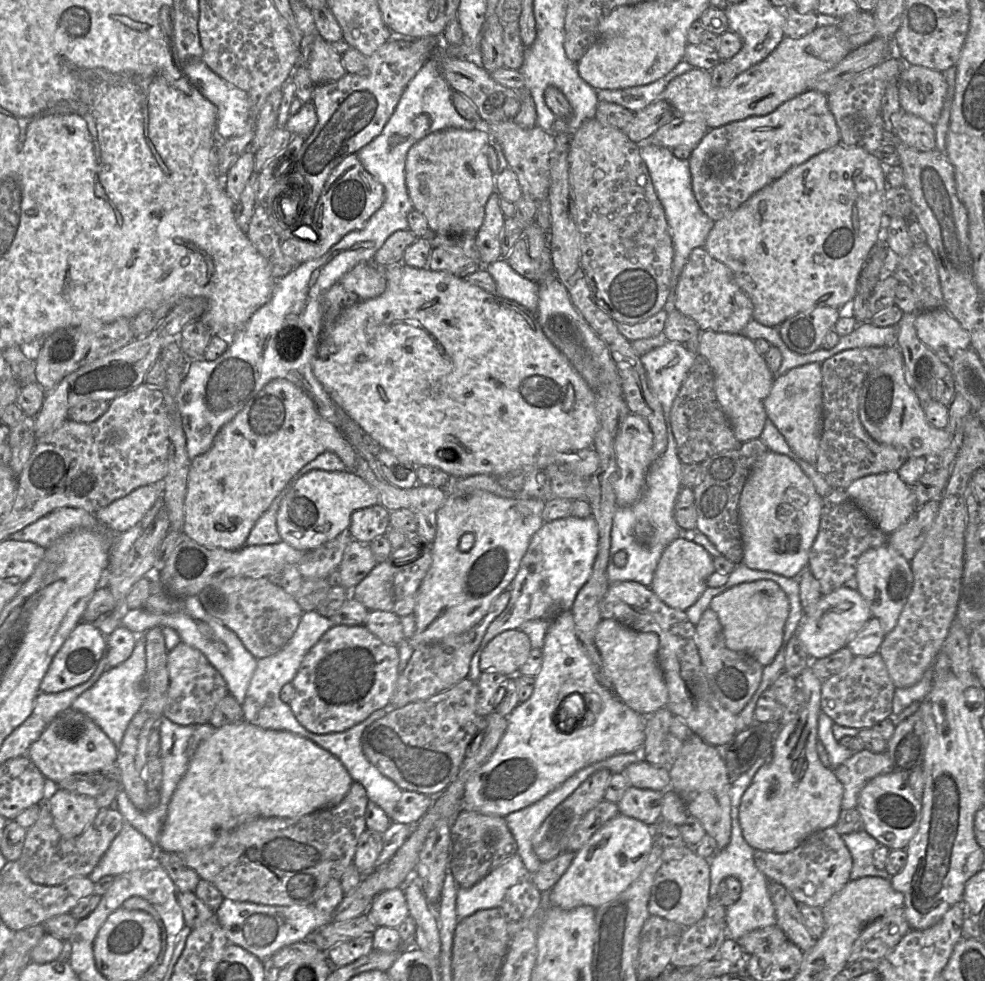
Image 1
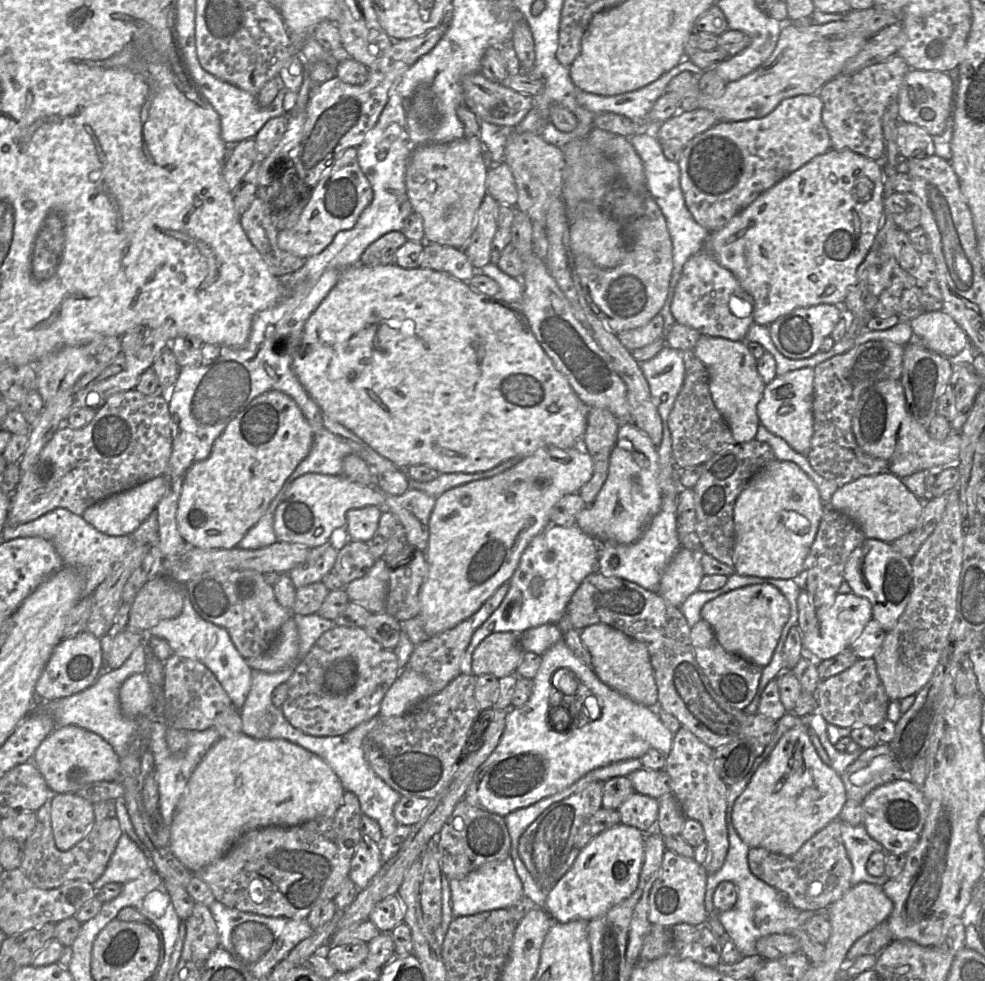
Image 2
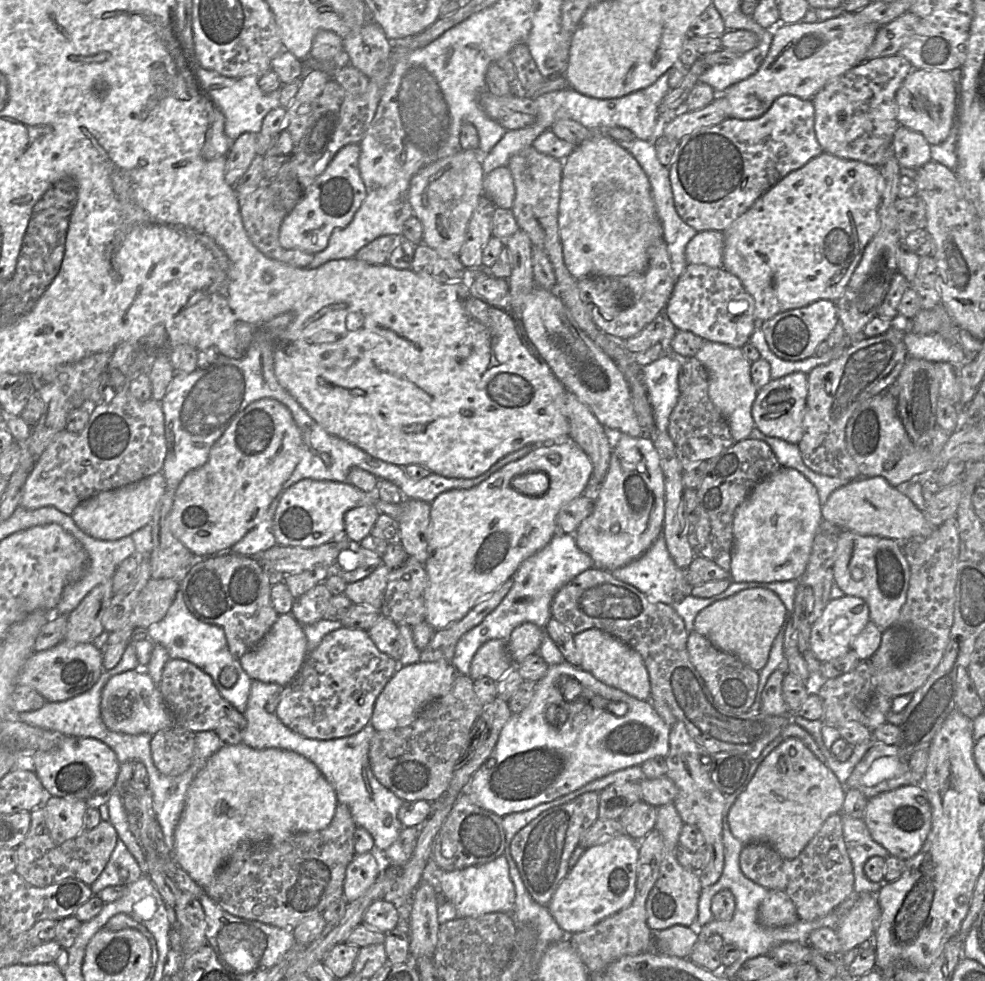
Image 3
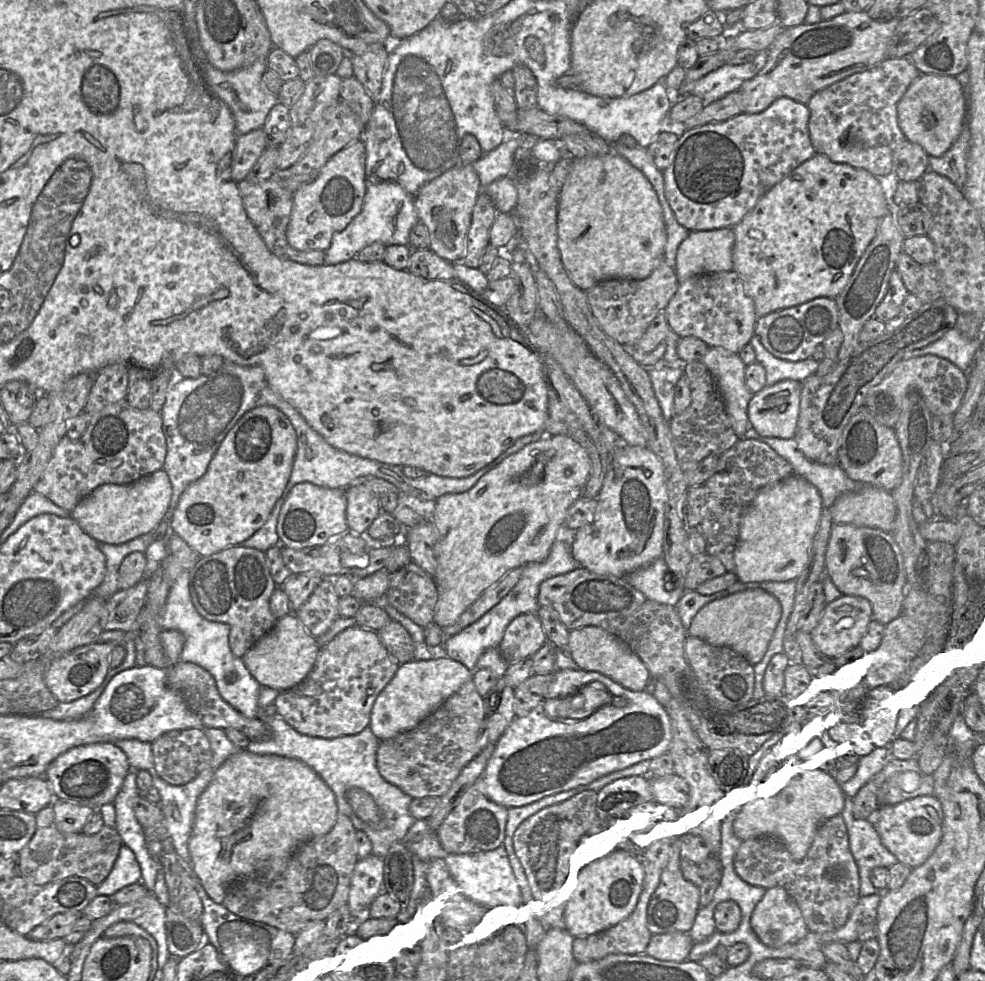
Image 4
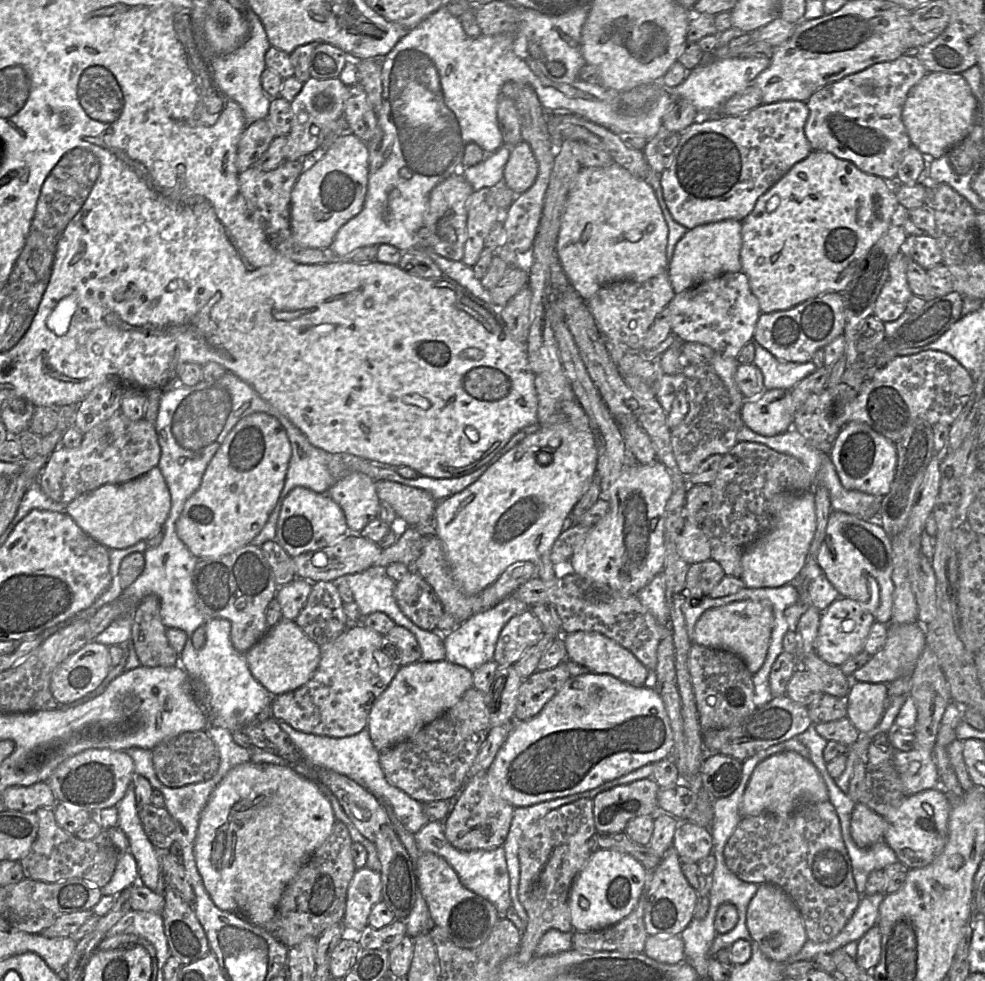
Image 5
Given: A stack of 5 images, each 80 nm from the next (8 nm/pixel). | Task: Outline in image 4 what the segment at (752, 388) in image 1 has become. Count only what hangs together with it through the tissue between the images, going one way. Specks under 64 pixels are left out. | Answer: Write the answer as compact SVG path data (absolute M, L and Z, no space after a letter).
M708 347L701 362L714 376L732 428L742 438L750 427L747 407L752 393L745 383L745 364L736 353Z

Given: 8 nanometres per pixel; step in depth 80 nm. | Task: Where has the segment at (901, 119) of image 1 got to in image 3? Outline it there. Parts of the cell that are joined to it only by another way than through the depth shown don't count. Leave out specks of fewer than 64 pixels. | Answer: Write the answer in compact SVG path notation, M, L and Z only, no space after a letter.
M899 125L892 140L892 152L900 167L918 169L930 157L930 144L914 130Z

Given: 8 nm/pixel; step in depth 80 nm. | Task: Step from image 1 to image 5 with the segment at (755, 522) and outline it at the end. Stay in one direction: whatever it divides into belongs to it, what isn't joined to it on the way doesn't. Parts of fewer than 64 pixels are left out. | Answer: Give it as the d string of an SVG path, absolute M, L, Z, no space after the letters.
M814 489L800 493L781 493L771 502L773 527L743 553L740 579L746 588L774 588L792 582L804 564L816 531Z

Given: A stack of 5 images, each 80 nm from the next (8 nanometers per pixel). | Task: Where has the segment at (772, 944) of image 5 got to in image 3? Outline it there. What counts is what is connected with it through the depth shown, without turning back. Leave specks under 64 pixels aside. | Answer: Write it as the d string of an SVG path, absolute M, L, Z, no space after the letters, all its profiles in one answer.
M768 890L758 908L759 923L766 927L784 927L797 920L796 908L789 896L780 890Z

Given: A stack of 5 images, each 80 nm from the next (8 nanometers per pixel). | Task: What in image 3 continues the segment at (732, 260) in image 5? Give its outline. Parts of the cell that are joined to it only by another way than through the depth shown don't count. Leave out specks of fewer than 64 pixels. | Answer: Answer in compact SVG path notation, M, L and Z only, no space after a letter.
M712 230L697 232L686 245L685 260L687 264L720 268L723 266L723 246L723 232Z

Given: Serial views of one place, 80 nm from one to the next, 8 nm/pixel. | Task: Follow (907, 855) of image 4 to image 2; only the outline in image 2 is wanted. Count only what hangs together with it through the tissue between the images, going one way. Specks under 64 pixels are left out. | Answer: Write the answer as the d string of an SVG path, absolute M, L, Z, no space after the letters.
M897 779L871 791L862 806L863 825L869 836L883 846L883 851L907 854L915 846L927 818L927 804L921 788L908 779Z

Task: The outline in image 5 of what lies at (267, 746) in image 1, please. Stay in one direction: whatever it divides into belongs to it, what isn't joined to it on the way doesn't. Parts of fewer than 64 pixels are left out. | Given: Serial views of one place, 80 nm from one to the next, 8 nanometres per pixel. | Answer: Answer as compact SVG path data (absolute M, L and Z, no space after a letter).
M251 761L233 767L223 777L210 795L207 804L201 813L196 838L194 841L196 866L211 900L219 909L237 913L250 921L252 924L266 928L266 925L275 917L277 905L283 890L295 877L301 867L309 861L314 851L330 836L335 822L336 817L334 815L331 803L321 792L318 784L315 781L312 781L299 774L292 767L288 765L266 763L257 764Z

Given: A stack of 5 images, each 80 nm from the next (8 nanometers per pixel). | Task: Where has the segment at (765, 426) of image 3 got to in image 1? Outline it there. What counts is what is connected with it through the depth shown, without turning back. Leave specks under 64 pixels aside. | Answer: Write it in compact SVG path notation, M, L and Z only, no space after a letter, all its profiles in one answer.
M808 363L792 368L783 375L775 375L770 393L764 400L764 407L767 418L783 435L791 450L815 466L822 424L821 363Z

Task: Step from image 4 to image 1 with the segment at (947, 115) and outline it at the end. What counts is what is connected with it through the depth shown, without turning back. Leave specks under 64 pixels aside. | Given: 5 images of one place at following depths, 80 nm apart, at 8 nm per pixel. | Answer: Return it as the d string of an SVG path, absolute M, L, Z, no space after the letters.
M905 65L898 78L900 109L934 125L941 113L947 82L941 71Z

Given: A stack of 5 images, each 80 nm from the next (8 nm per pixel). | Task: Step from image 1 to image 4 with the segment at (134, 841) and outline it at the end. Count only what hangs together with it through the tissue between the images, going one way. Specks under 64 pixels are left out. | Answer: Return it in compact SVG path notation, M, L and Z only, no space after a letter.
M123 844L109 875L96 886L97 896L111 896L118 890L140 881L141 871L135 855Z

